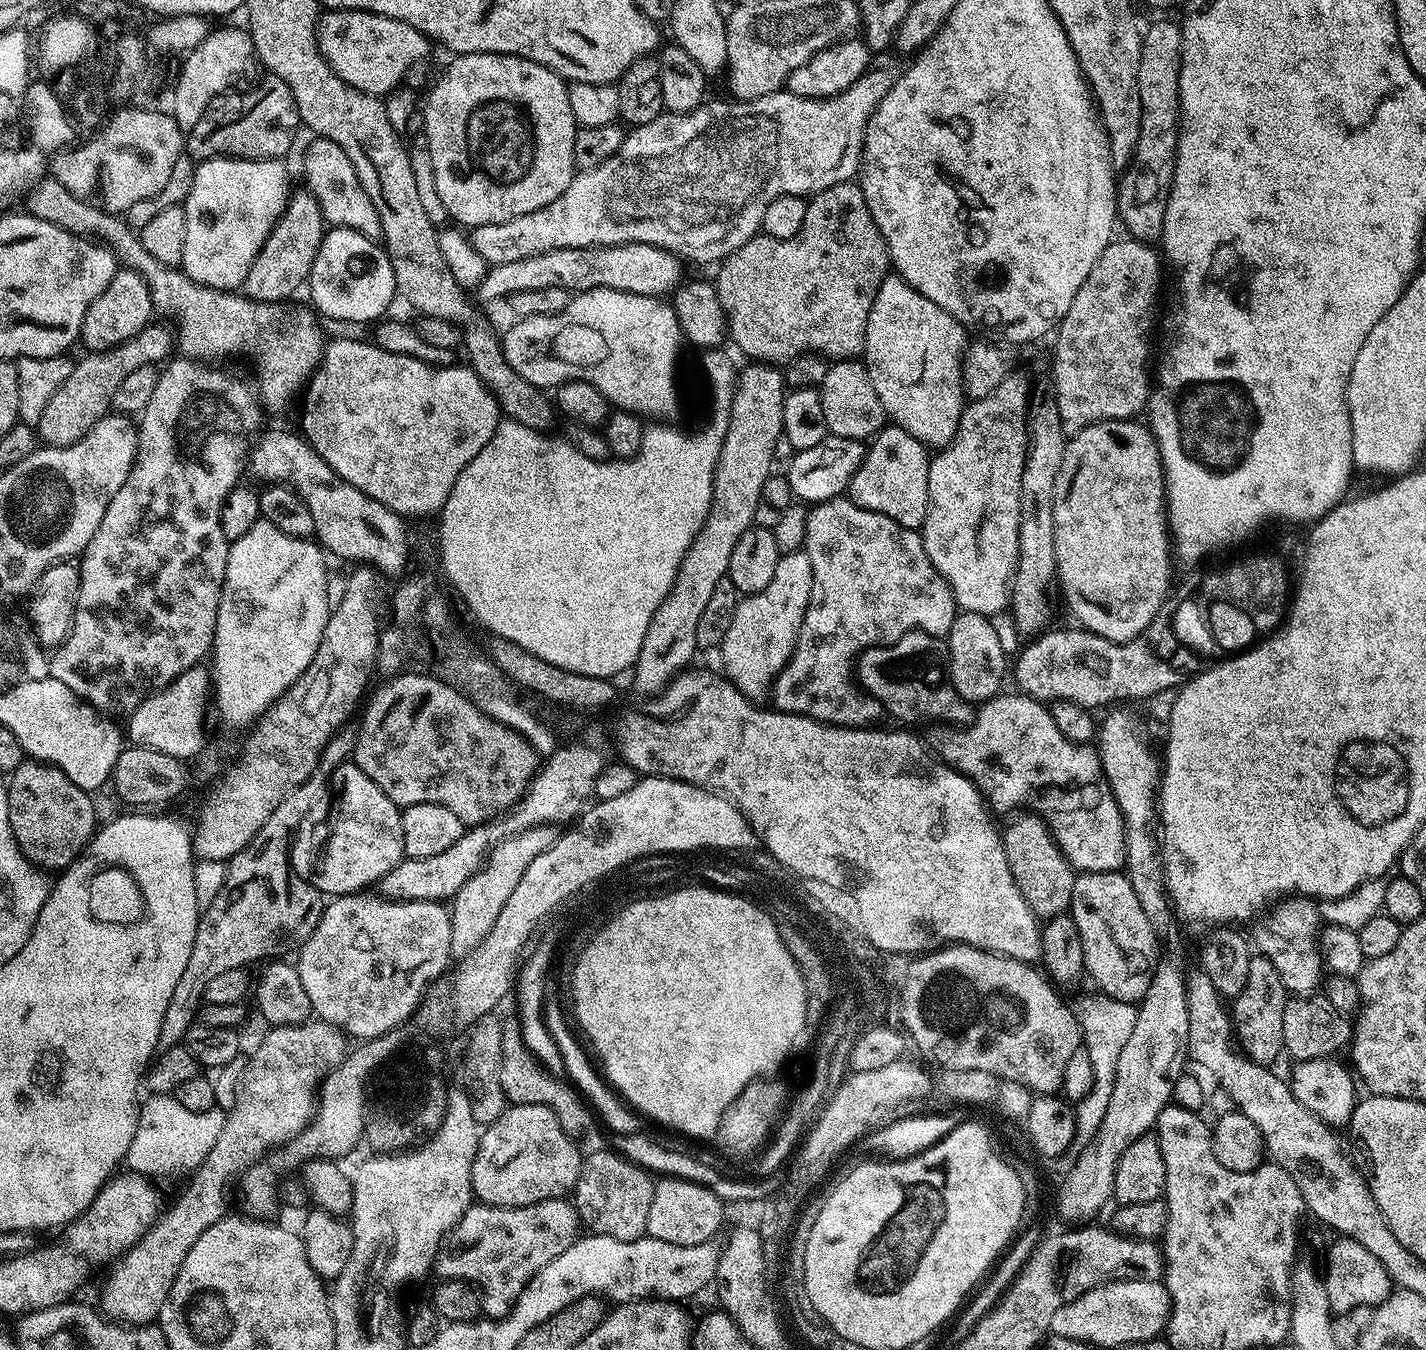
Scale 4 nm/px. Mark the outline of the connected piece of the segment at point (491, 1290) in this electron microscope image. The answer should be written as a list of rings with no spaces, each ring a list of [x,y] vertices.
[[[567,1199],[543,1200],[530,1206],[518,1206],[517,1208],[499,1208],[489,1204],[473,1203],[467,1208],[464,1217],[460,1219],[451,1232],[444,1238],[434,1265],[435,1271],[441,1277],[450,1280],[467,1278],[478,1289],[478,1295],[482,1305],[482,1312],[487,1319],[500,1320],[508,1316],[516,1305],[516,1299],[522,1294],[522,1290],[546,1266],[546,1262],[554,1262],[562,1250],[569,1248],[581,1235],[582,1225],[580,1216],[576,1212],[575,1203]]]

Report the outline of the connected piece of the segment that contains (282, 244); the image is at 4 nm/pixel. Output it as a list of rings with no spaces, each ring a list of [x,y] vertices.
[[[306,190],[293,191],[288,207],[266,238],[262,250],[258,250],[258,258],[254,258],[254,266],[250,266],[250,274],[246,274],[242,285],[243,295],[249,300],[257,300],[259,304],[291,301],[291,296],[299,288],[301,291],[305,287],[318,254],[318,246],[322,246],[324,241],[325,231],[326,221],[318,202]]]

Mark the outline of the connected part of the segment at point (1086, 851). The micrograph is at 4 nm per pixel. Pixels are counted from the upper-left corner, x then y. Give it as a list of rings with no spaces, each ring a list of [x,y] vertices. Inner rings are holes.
[[[997,694],[991,700],[984,701],[979,705],[978,711],[973,715],[967,726],[936,726],[932,732],[931,747],[936,747],[935,755],[943,760],[950,768],[955,768],[967,778],[970,783],[979,790],[984,798],[985,805],[993,813],[1012,812],[1017,810],[1027,810],[1029,813],[1041,816],[1048,829],[1052,831],[1052,836],[1056,839],[1056,844],[1062,850],[1062,854],[1072,863],[1073,869],[1085,872],[1114,872],[1117,871],[1125,863],[1124,854],[1124,816],[1120,812],[1118,802],[1114,798],[1114,794],[1108,785],[1108,779],[1104,777],[1102,762],[1100,761],[1099,751],[1091,743],[1075,744],[1070,742],[1070,738],[1066,738],[1062,734],[1062,730],[1058,730],[1058,726],[1054,726],[1054,718],[1051,711],[1041,701],[1033,700],[1031,696],[1023,694],[1015,694],[1016,696],[1004,696],[1005,694]]]

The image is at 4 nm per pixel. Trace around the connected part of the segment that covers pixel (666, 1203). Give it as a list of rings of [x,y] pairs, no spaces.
[[[660,1178],[655,1181],[654,1199],[650,1202],[650,1218],[646,1218],[647,1235],[662,1242],[674,1242],[674,1246],[698,1246],[707,1244],[724,1222],[725,1201],[710,1191],[703,1184],[693,1184],[691,1180],[679,1178]]]

